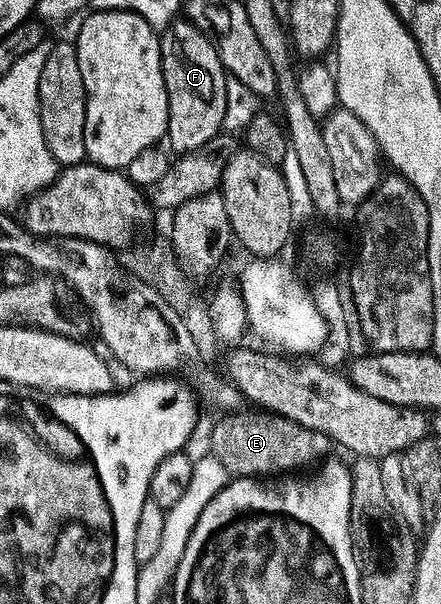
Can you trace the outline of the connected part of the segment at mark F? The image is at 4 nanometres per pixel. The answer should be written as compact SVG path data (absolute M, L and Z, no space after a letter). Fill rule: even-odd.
M187 18L173 19L159 33L159 38L162 74L168 95L167 147L176 154L198 150L198 146L207 140L221 135L229 77L211 37Z

